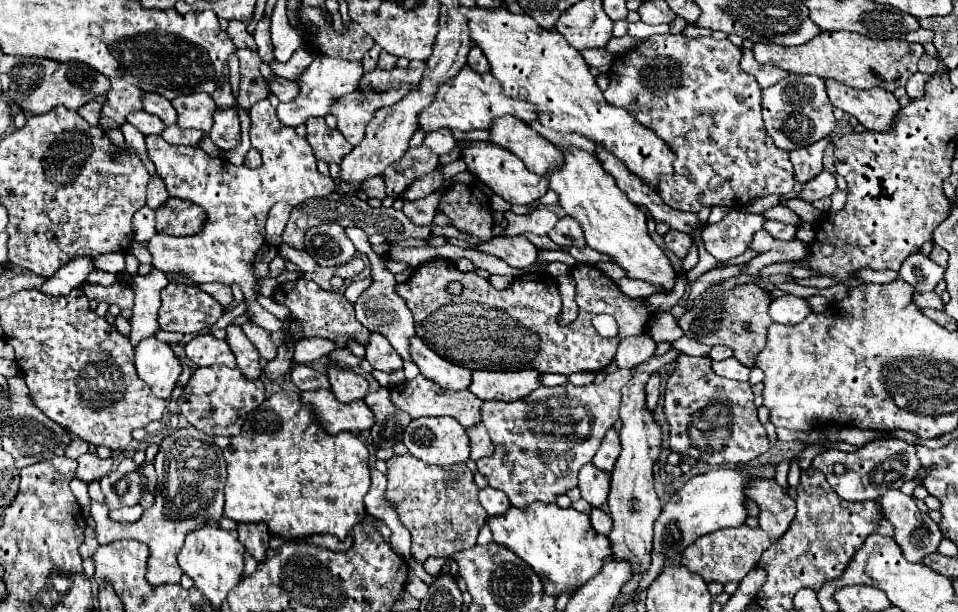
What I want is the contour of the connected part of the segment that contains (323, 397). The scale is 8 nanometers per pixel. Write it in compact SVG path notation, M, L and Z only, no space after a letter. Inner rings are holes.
M306 391L300 393L304 403L312 403L318 421L330 435L340 431L362 433L374 427L374 413L366 407L364 401L358 403L340 403L332 391Z

